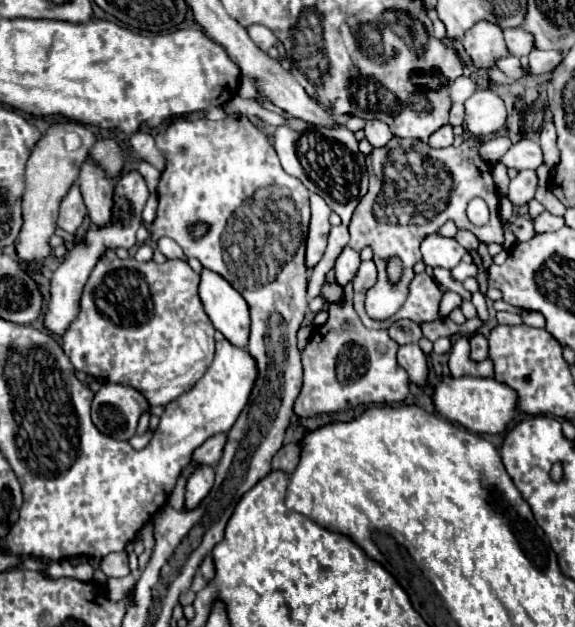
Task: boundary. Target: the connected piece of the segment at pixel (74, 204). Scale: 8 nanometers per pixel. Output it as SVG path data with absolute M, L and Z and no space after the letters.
M74 184L70 188L70 192L66 194L66 198L62 200L62 204L60 204L58 226L62 230L74 234L80 228L80 224L84 222L84 216L86 216L86 206L84 206L84 200L82 200L78 184Z

